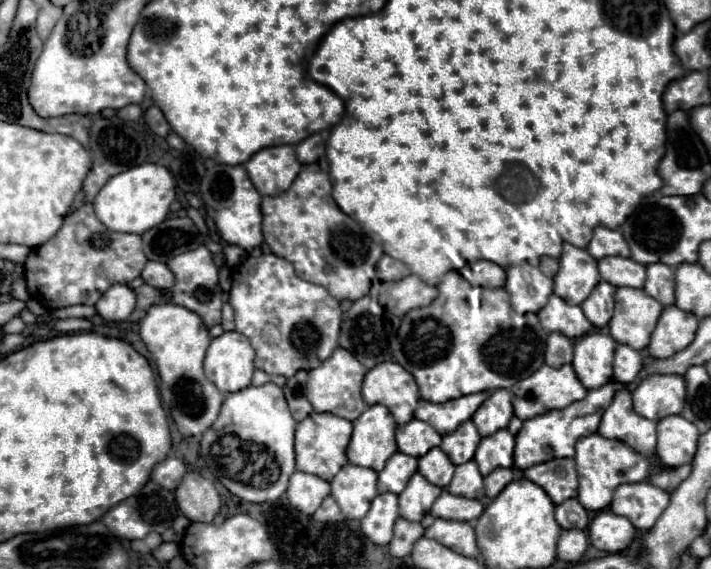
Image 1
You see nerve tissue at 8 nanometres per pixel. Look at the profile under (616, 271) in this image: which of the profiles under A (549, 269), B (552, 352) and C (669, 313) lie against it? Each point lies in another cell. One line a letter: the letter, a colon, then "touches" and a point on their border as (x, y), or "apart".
A: apart
B: apart
C: apart

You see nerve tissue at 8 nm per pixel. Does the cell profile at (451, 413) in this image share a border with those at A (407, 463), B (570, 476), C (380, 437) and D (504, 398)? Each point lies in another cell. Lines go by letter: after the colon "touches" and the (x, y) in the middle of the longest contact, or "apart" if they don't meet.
A: apart
B: apart
C: apart
D: touches (479, 405)

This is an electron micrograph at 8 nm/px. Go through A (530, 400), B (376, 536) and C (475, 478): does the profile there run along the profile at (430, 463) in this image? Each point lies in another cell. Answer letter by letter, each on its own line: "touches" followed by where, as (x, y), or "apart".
A: apart
B: apart
C: touches (452, 477)

